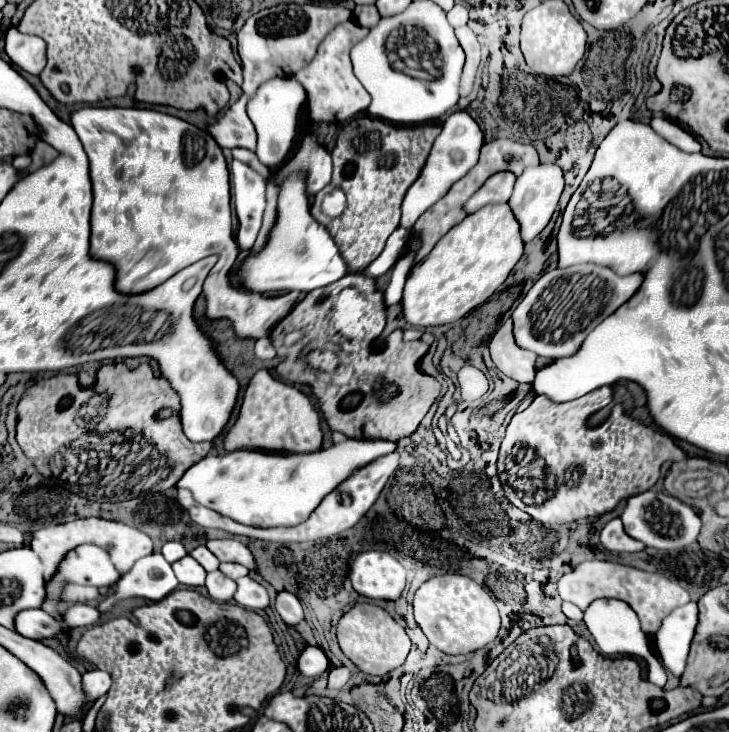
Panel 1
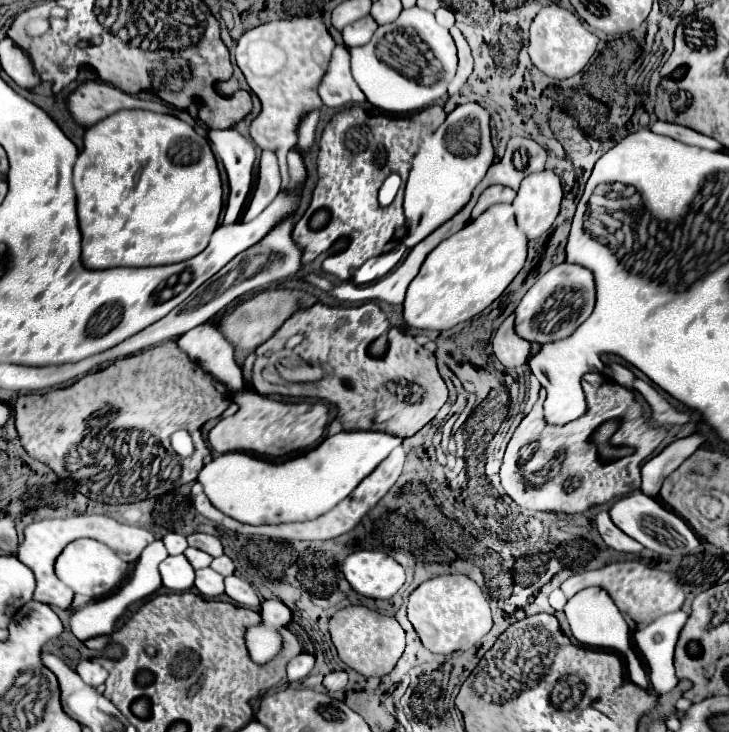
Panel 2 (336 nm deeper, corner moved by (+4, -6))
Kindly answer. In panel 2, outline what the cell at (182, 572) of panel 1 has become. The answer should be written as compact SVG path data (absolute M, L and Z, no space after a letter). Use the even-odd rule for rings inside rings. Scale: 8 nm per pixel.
M170 555L160 563L162 585L170 591L188 591L194 587L194 569L184 555Z

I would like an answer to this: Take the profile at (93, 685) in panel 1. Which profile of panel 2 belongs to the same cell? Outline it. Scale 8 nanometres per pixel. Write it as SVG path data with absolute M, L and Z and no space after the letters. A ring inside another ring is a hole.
M90 659L80 661L80 663L76 665L76 671L78 671L78 675L82 677L82 681L88 683L88 685L92 685L92 687L102 685L102 683L106 681L106 677L108 677L108 671L106 671L100 663L90 661Z

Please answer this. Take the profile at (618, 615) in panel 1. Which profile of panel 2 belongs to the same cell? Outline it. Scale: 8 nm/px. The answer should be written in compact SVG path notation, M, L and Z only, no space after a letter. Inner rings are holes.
M586 587L582 589L576 597L570 597L566 607L564 607L564 613L566 613L566 619L570 623L570 631L572 635L582 643L582 645L588 645L588 647L600 647L600 649L612 649L616 651L618 655L622 655L626 667L628 667L628 673L630 673L630 679L646 689L649 687L648 674L642 664L642 661L638 659L638 655L634 653L634 647L632 647L632 641L630 641L630 629L622 617L622 613L618 611L618 607L614 605L614 601L610 599L610 595L604 591L604 589L598 589L598 587Z

